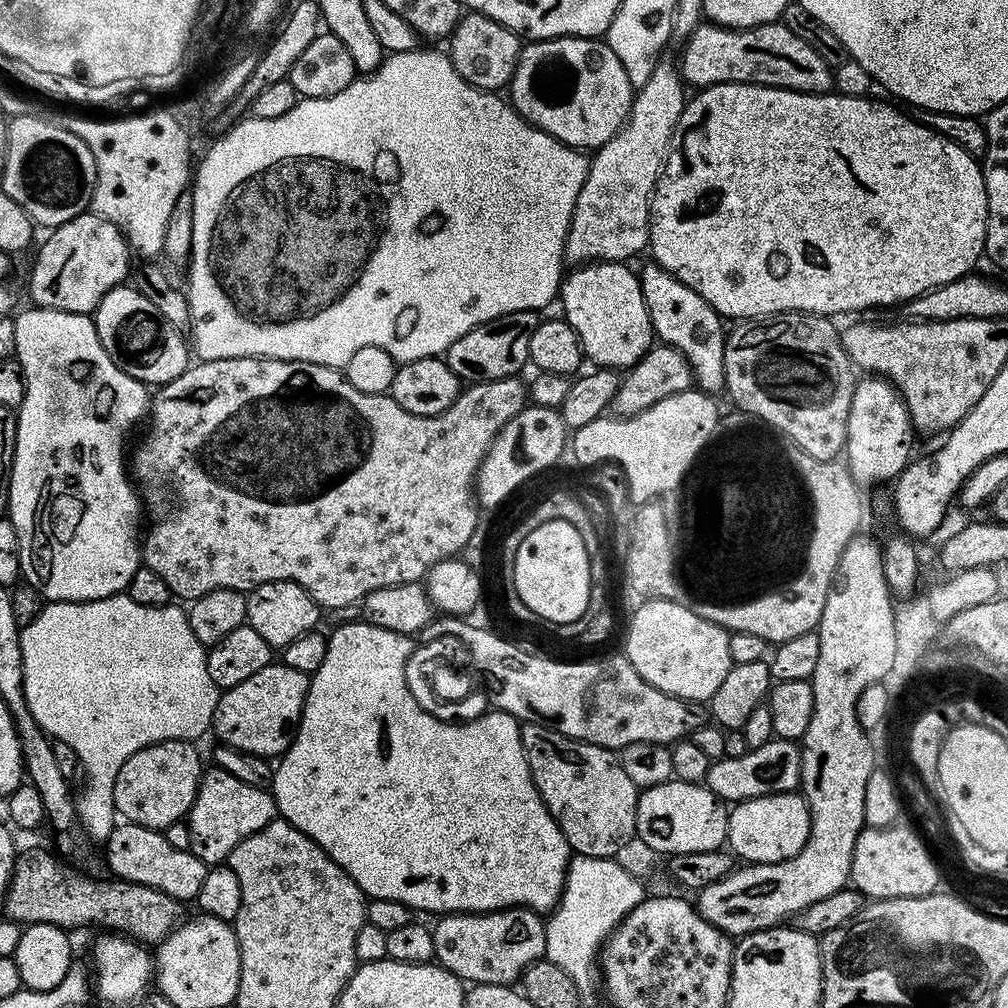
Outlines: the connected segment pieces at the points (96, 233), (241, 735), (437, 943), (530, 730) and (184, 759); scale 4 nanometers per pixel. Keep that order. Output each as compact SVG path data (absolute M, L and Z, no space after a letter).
M86 211L80 216L70 218L70 222L59 224L45 236L48 237L45 238L44 245L35 249L36 261L32 264L32 277L28 280L28 292L32 295L31 303L35 307L92 314L95 313L98 302L111 288L119 288L127 281L124 280L127 276L129 279L134 256L128 247L128 239L114 222Z
M283 662L267 664L258 670L258 674L246 678L246 682L238 682L238 686L221 691L211 731L216 732L221 745L255 756L279 758L296 737L309 683L310 677L298 670L290 670Z
M503 908L497 912L450 912L439 917L437 924L431 925L434 934L434 950L440 967L453 972L462 982L477 984L515 985L535 960L545 959L545 921L541 913L530 908Z
M521 723L520 737L534 786L542 802L550 810L554 822L558 822L569 849L578 856L593 856L598 859L619 857L619 852L631 840L637 839L636 811L640 797L640 792L634 782L630 782L626 770L622 770L619 755L613 749L570 738L554 728L549 728L547 724Z
M163 740L130 754L114 778L112 803L125 821L157 830L165 830L183 821L192 809L200 789L200 752L187 740Z

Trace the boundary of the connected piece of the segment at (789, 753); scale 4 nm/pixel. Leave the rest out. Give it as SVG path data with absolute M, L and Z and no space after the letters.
M773 738L766 742L766 746L749 748L742 758L724 755L720 760L712 761L706 787L725 802L776 796L779 792L796 792L800 788L800 748L791 740Z

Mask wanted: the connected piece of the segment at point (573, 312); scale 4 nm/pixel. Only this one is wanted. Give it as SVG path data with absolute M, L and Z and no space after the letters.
M589 262L573 267L560 281L558 304L564 307L563 319L578 334L583 355L601 368L627 370L654 344L639 275L628 267L624 262Z

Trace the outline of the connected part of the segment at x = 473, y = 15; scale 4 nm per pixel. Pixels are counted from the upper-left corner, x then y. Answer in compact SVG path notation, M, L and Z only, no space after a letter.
M468 10L461 15L458 26L448 37L446 54L452 60L454 70L458 70L466 82L483 92L499 93L500 88L507 89L511 85L521 47L521 37L509 28L486 18L481 12Z

